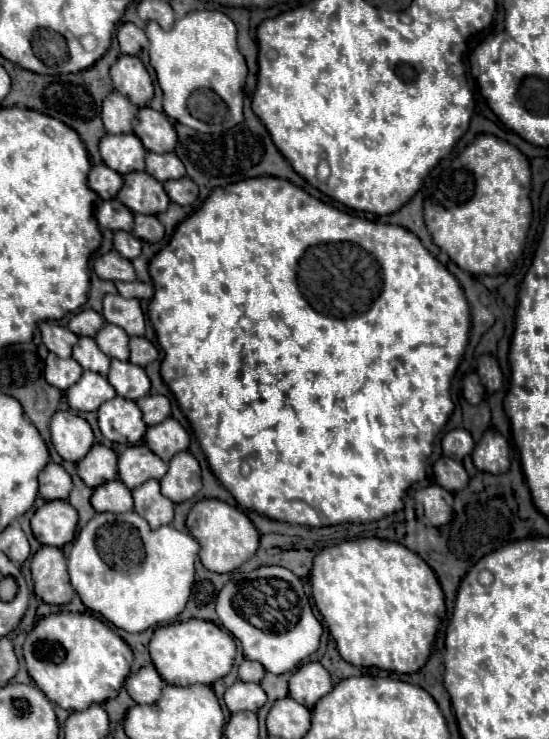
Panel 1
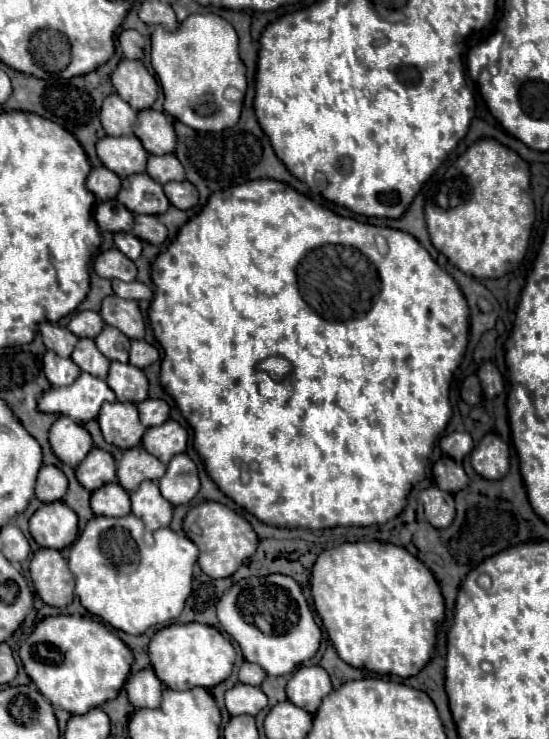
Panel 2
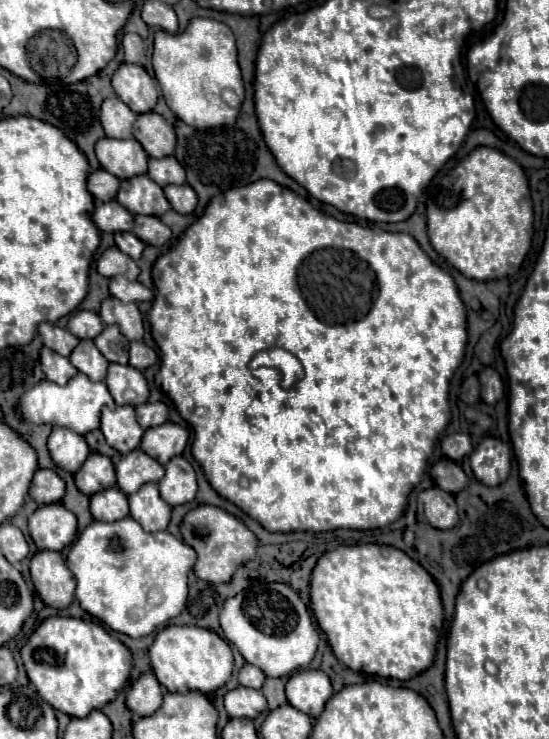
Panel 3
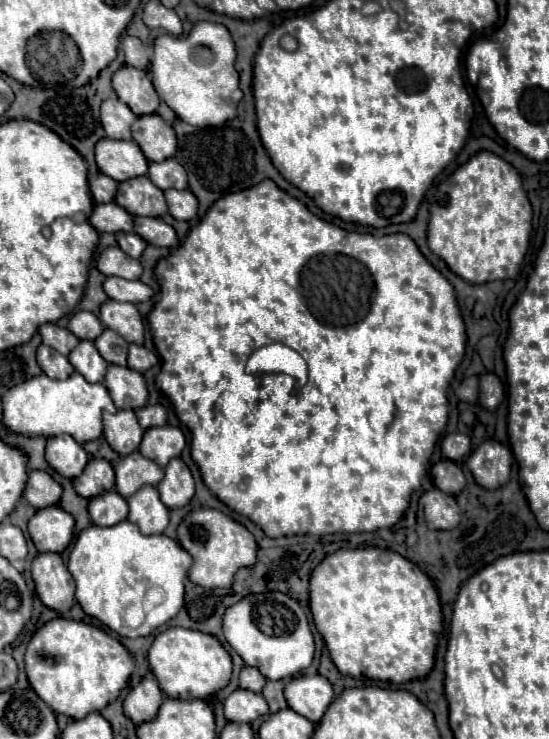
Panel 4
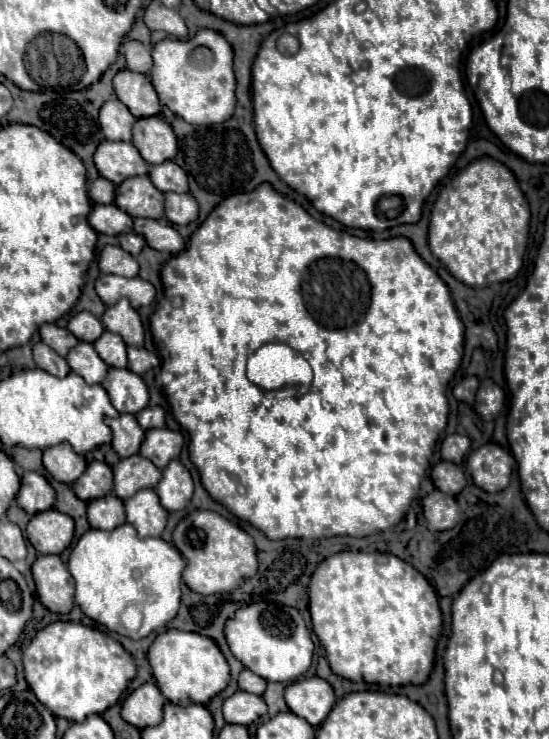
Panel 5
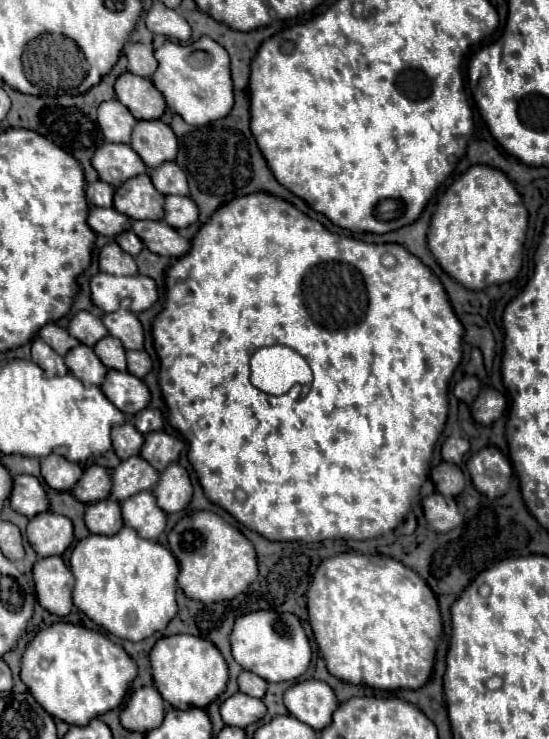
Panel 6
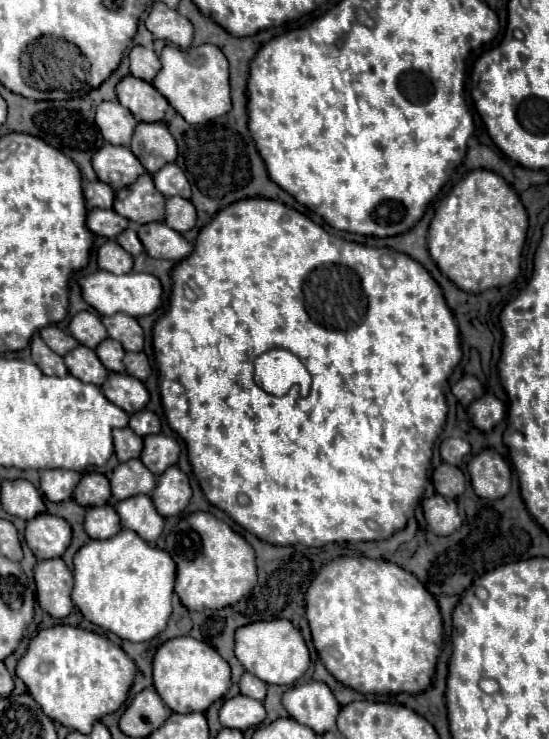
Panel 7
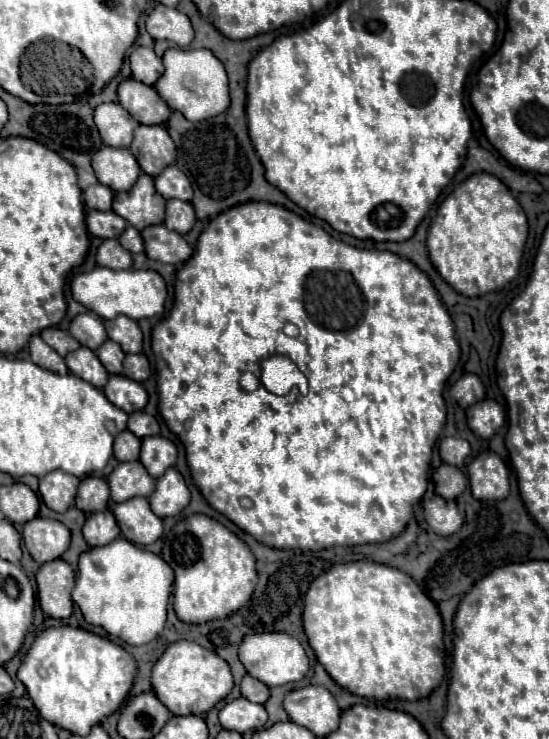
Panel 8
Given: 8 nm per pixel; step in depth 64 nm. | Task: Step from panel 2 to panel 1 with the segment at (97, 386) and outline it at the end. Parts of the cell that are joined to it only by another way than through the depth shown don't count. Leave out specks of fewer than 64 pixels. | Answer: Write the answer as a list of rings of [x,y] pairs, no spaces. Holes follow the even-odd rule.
[[[86,370],[82,374],[82,378],[70,386],[66,390],[64,400],[80,412],[90,412],[90,410],[98,410],[98,406],[110,398],[116,396],[114,386],[98,372],[90,372]]]

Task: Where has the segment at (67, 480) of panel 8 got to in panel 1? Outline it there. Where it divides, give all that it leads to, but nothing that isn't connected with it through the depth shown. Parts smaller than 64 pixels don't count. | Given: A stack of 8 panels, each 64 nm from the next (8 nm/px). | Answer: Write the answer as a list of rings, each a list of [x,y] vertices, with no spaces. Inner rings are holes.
[[[58,410],[52,416],[50,432],[56,452],[70,462],[84,458],[94,444],[94,434],[88,420],[70,410]]]

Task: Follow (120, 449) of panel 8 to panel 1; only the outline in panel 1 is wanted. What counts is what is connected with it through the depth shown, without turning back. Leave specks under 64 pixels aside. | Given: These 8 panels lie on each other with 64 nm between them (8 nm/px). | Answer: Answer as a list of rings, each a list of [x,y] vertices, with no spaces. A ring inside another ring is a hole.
[[[122,396],[106,400],[98,408],[98,424],[108,440],[120,444],[138,444],[148,430],[138,404]]]

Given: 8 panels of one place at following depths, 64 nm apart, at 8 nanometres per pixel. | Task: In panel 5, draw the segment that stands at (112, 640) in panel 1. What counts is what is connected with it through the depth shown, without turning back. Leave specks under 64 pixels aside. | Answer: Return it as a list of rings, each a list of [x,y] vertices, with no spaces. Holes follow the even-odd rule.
[[[52,622],[38,630],[24,650],[24,676],[36,698],[54,714],[72,722],[82,722],[88,714],[102,714],[116,704],[128,682],[136,676],[134,658],[122,644],[106,632],[78,624]]]

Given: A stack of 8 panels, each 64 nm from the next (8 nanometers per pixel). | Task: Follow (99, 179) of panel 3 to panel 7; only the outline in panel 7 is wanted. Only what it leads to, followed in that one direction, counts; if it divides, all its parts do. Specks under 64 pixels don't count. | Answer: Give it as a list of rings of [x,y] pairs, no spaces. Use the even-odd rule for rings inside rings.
[[[98,180],[90,182],[84,188],[84,196],[86,196],[88,208],[112,208],[112,202],[114,202],[114,190]]]

